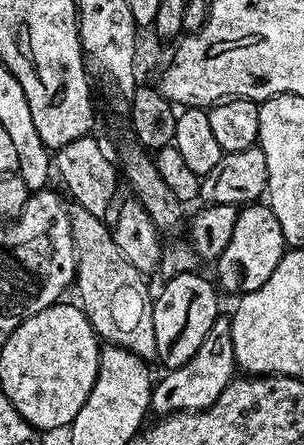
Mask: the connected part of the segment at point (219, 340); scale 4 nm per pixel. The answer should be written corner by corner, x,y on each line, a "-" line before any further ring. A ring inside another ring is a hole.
220,314
213,322
213,327
210,328
209,334
205,334
205,342
201,342
197,354
193,354
193,358
189,358
189,362
185,362
185,366
170,369
166,373
167,377
160,384
158,381
152,387
150,411
152,413
159,412
155,414
170,414
172,412
199,412
203,408
208,408
210,404
217,402
221,390
225,390
225,386
231,383
236,372
237,365
235,363
235,355
233,354
231,321
226,315

